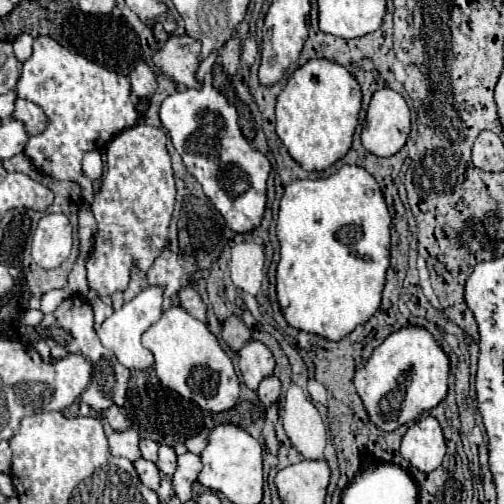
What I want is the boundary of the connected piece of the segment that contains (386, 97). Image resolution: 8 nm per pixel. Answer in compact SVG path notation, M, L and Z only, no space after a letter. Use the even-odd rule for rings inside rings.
M386 87L378 89L368 107L362 145L378 157L392 157L404 147L408 135L410 109L404 97Z

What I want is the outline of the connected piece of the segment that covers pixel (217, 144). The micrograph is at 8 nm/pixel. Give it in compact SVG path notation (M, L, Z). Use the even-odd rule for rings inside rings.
M218 51L210 53L200 63L196 75L202 83L200 91L188 89L164 99L160 107L160 121L170 133L176 151L182 155L186 169L198 179L204 195L222 213L226 225L236 233L250 233L260 225L266 209L266 181L272 165L264 153L250 147L238 127L236 107L230 105L218 89L214 89L212 65L216 57Z

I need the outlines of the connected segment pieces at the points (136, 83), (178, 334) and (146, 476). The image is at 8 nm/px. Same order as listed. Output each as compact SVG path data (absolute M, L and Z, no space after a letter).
M140 63L132 73L130 73L130 85L132 85L132 93L136 97L148 97L156 87L156 73L150 65Z
M170 307L162 313L160 321L156 321L144 335L142 335L142 345L146 349L152 351L154 355L154 369L156 375L160 379L160 383L176 393L180 393L182 397L198 403L202 409L212 411L212 413L220 413L220 411L228 411L238 403L240 397L240 379L236 375L234 363L228 357L228 353L220 347L218 339L214 337L214 333L208 329L206 323L194 319L190 313L186 313L182 307Z
M142 457L134 461L134 467L136 467L138 475L140 475L140 481L146 487L158 491L158 487L160 487L160 471L158 471L158 467L154 463L150 463L150 461L144 461Z

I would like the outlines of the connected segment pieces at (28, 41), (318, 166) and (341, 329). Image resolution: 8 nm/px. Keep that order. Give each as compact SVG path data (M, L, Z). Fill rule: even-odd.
M26 33L14 41L14 55L18 57L18 61L26 61L32 55L32 43L34 43L34 39Z
M316 57L300 65L280 91L276 99L276 133L296 163L306 171L322 171L352 147L360 107L362 91L354 75L340 63Z
M342 165L334 175L330 177L322 177L322 179L298 179L294 183L290 183L284 189L282 201L280 201L280 213L278 213L278 239L280 239L280 263L276 269L276 291L278 291L278 301L280 301L280 309L286 317L286 321L300 331L306 333L316 333L322 335L330 341L340 341L342 337L346 337L350 331L356 329L356 325L366 323L380 307L380 297L382 297L382 289L384 289L384 277L386 277L386 269L390 265L390 211L386 207L386 199L384 193L378 185L378 181L360 165Z

